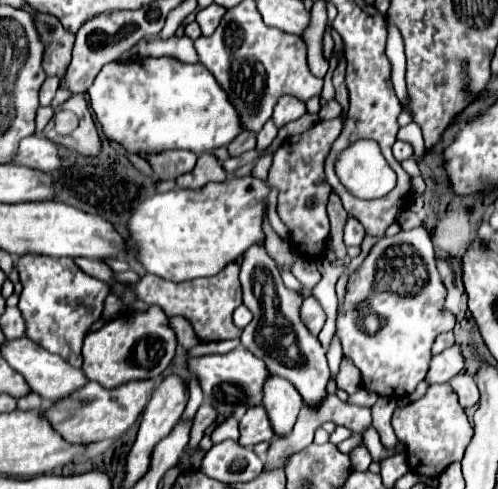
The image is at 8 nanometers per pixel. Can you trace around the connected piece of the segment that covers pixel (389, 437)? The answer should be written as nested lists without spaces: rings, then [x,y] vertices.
[[[379,396],[377,402],[375,402],[373,408],[371,408],[373,426],[375,426],[375,430],[379,432],[383,446],[389,448],[389,450],[395,450],[395,448],[397,448],[397,436],[395,436],[395,432],[393,432],[393,428],[391,428],[391,416],[393,416],[393,412],[395,412],[395,402],[397,402],[397,398]]]

